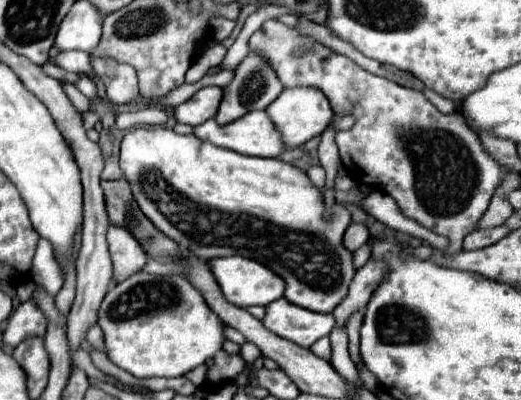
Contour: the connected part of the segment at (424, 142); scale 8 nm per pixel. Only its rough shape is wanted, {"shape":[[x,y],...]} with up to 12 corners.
{"shape":[[277,19],[251,35],[321,89],[353,181],[462,250],[505,167],[459,113]]}

